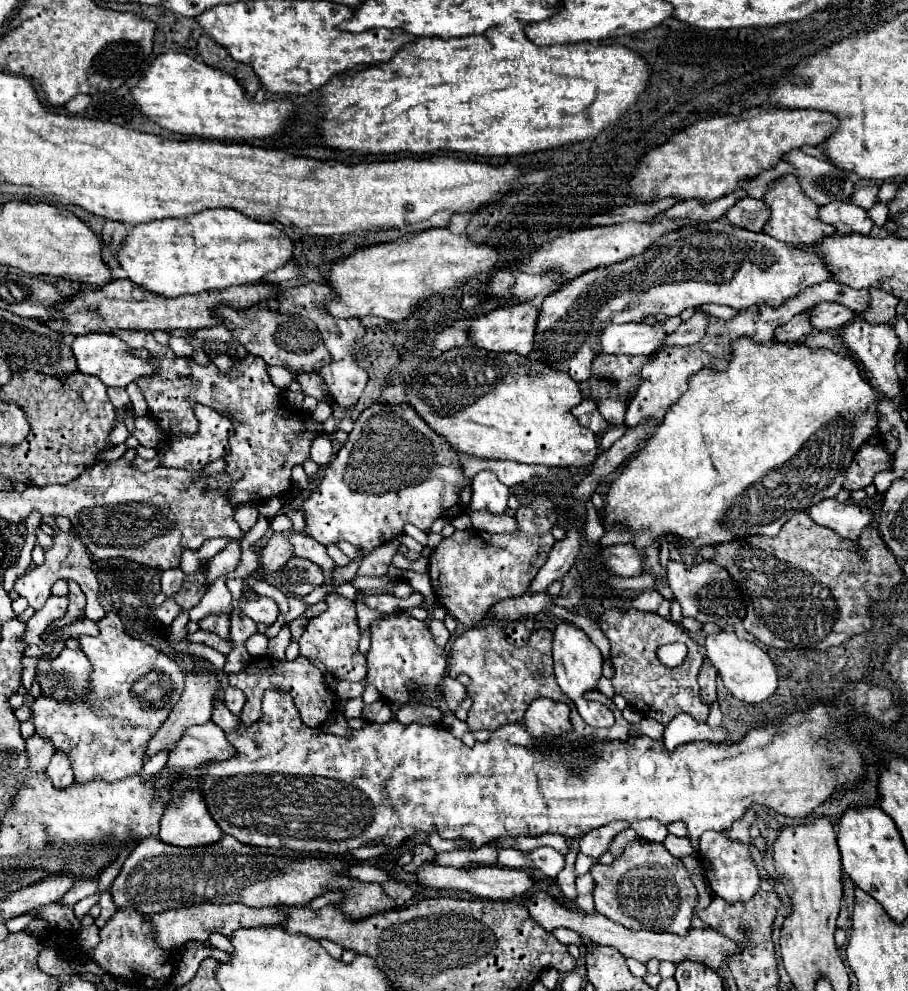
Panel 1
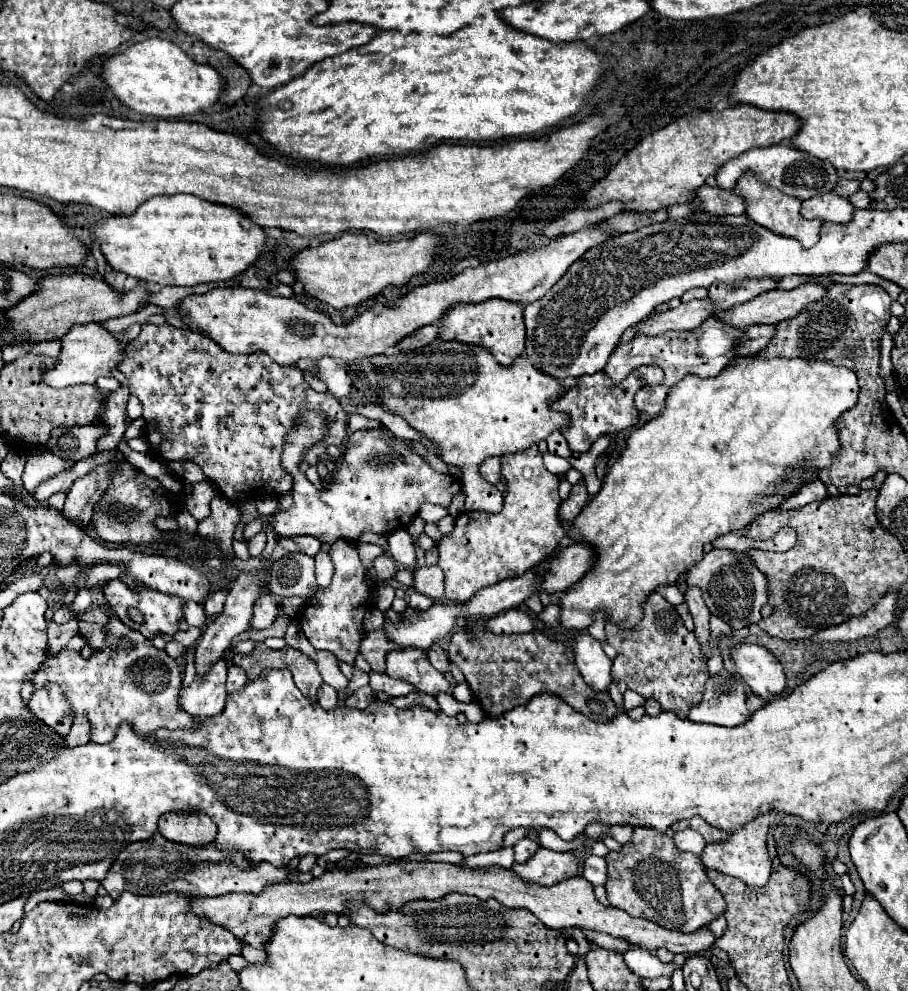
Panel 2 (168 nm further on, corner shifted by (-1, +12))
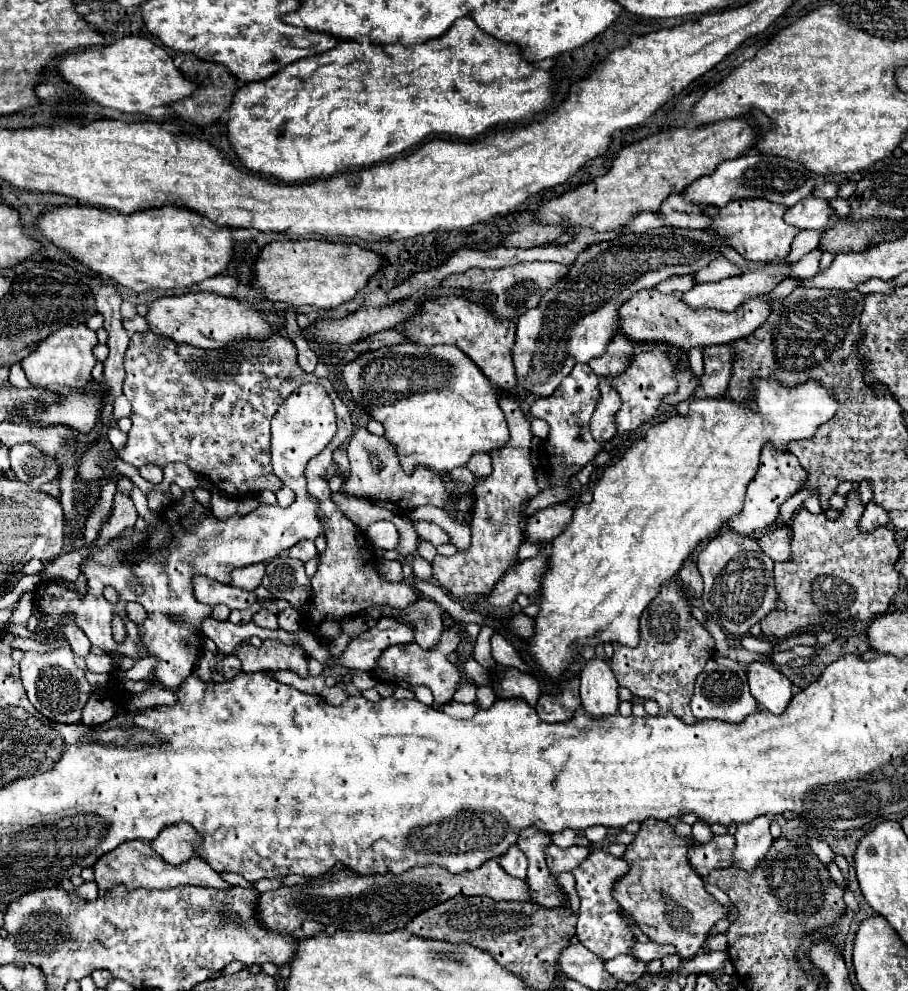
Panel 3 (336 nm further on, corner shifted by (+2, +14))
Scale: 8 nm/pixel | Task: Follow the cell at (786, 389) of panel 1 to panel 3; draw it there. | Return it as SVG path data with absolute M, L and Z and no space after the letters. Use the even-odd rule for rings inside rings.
M757 378L755 380L755 402L759 406L759 412L753 412L751 408L747 406L739 406L735 400L731 398L711 398L711 400L693 400L691 402L691 408L689 408L689 414L687 416L679 416L679 414L673 414L669 416L663 424L655 424L647 430L645 438L639 440L635 446L631 446L623 458L611 466L605 468L603 476L599 478L599 482L595 484L593 488L593 502L591 504L579 504L575 510L573 510L573 518L571 518L571 524L565 528L565 532L561 536L557 536L551 544L551 552L549 552L549 562L547 562L547 570L545 570L545 576L541 580L541 592L539 592L539 612L535 616L535 632L533 636L529 638L529 644L527 644L527 650L535 662L535 668L537 672L541 672L543 676L547 676L551 682L557 682L561 678L561 674L567 670L567 666L571 662L575 662L575 648L571 648L573 644L581 644L581 646L597 646L597 644L607 644L607 642L619 642L623 646L631 646L635 648L639 644L639 618L641 618L641 612L645 610L645 606L659 594L659 588L665 580L671 580L683 560L695 550L695 546L701 542L701 540L707 540L707 538L713 538L713 534L717 534L721 530L723 524L727 524L727 520L731 516L737 516L737 512L741 512L741 506L743 506L743 492L747 488L747 484L753 480L755 472L757 472L757 464L759 464L759 456L761 456L761 448L763 444L773 444L775 448L779 450L787 450L787 444L793 442L793 440L803 440L803 438L811 438L817 430L817 426L821 426L823 422L831 420L837 412L837 400L833 400L827 390L817 384L815 380L811 382L805 382L803 386L795 386L791 390L787 388L781 388L779 382L775 380L763 380L763 378Z

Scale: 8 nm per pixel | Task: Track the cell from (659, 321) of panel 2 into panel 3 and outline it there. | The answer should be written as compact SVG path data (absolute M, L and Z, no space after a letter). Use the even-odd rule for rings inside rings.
M779 262L779 264L769 264L761 270L755 272L745 272L741 276L735 278L727 278L721 282L713 282L713 284L697 284L693 290L683 294L683 302L689 304L691 308L713 308L713 310L721 310L721 312L733 312L733 308L741 306L741 302L753 298L753 296L761 296L771 292L779 282L789 278L789 262Z

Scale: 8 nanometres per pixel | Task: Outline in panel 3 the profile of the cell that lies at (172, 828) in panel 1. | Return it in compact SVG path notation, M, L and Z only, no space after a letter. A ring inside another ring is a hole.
M179 822L161 830L161 834L149 842L153 850L169 864L183 864L191 856L195 856L195 846L199 842L199 834L193 826Z

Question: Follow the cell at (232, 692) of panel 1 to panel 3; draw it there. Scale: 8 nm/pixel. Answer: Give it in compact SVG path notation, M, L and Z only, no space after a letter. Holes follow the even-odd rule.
M229 654L223 658L221 662L221 674L225 676L225 680L233 680L237 674L241 672L241 662L235 654Z

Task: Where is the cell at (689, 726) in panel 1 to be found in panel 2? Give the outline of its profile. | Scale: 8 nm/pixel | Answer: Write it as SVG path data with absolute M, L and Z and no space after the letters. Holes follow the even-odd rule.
M722 670L718 676L710 676L704 698L698 706L690 708L688 720L718 726L744 724L748 720L748 710L742 680L726 670Z

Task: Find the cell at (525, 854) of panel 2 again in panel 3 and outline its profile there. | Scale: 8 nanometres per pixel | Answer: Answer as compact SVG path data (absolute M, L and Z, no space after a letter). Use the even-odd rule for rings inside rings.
M511 846L507 850L507 854L503 854L499 858L499 864L507 874L525 880L525 876L527 876L527 858L525 858L525 854L521 854L521 850L517 846Z

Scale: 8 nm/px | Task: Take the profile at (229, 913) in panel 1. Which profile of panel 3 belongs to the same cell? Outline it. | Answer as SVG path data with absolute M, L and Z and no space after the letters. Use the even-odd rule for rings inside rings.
M497 860L483 862L477 870L465 874L451 874L441 866L417 866L399 876L381 874L353 874L343 868L337 874L325 874L307 884L283 886L259 896L257 916L271 932L291 934L305 920L317 920L327 928L353 930L353 932L393 932L405 928L409 920L457 894L463 896L487 896L493 900L529 900L525 880L511 878Z

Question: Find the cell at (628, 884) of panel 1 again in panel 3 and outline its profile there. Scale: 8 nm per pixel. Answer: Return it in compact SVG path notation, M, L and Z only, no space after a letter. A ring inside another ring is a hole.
M647 818L625 852L629 872L613 890L617 902L631 914L643 934L653 942L675 946L677 954L685 960L703 948L711 928L729 914L727 908L705 890L703 878L691 868L687 860L689 842L693 842L693 838L679 836L669 822Z

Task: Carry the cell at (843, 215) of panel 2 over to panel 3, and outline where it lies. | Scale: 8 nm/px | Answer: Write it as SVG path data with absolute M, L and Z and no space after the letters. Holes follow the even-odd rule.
M809 196L795 206L787 208L785 222L789 226L797 226L799 230L811 230L811 228L823 228L831 218L831 206L827 200Z

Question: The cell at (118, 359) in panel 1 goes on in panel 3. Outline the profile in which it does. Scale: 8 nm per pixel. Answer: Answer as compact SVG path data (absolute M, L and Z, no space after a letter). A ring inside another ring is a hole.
M85 324L79 326L65 326L63 330L53 332L49 338L41 340L41 346L37 350L31 350L27 358L21 360L21 366L35 388L81 388L91 378L91 368L95 366L93 346L97 344L97 336L93 330L89 330Z

